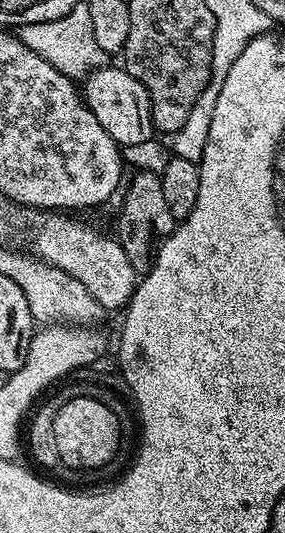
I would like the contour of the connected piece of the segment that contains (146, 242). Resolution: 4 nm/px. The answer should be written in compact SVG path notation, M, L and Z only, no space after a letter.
M154 169L140 170L132 178L132 183L123 191L124 203L120 206L120 215L116 218L114 237L122 244L122 252L137 272L147 272L156 263L156 253L161 244L172 234L178 225L178 220L166 205L166 196L162 193L162 180Z

